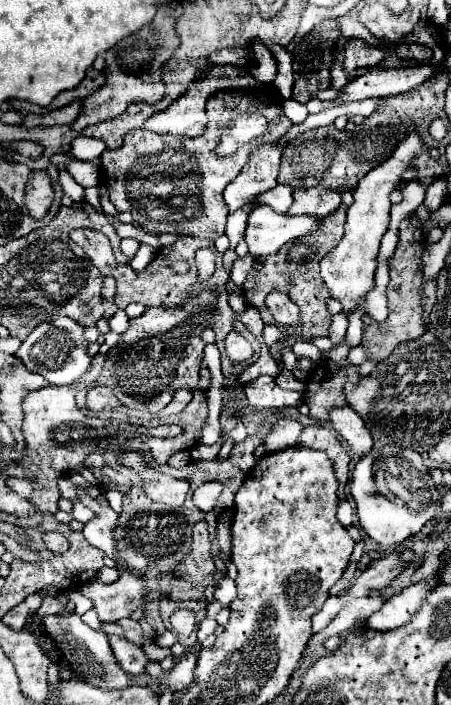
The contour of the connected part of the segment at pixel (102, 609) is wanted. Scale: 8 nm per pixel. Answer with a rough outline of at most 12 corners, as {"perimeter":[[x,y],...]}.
{"perimeter":[[121,569],[115,583],[93,579],[81,591],[101,621],[141,607],[145,583]]}

